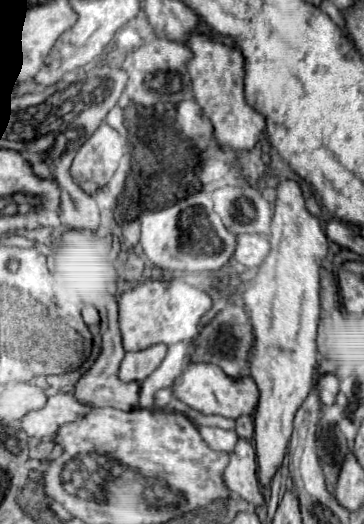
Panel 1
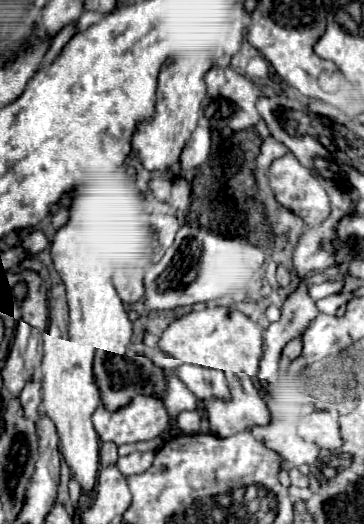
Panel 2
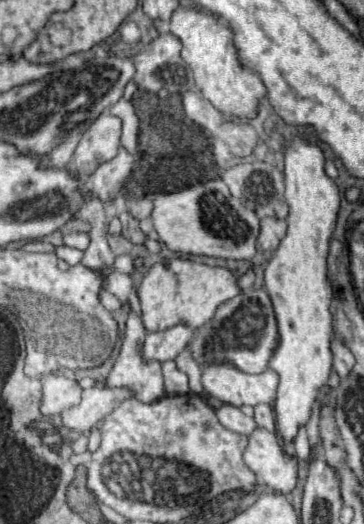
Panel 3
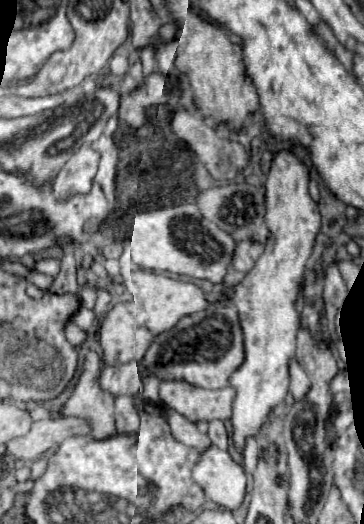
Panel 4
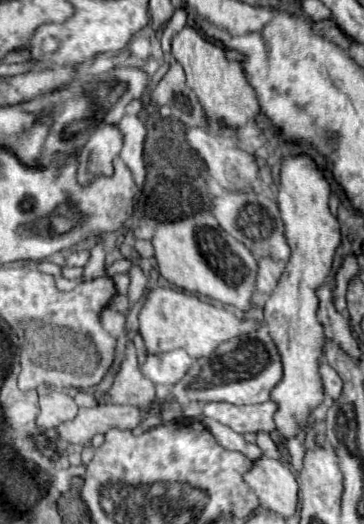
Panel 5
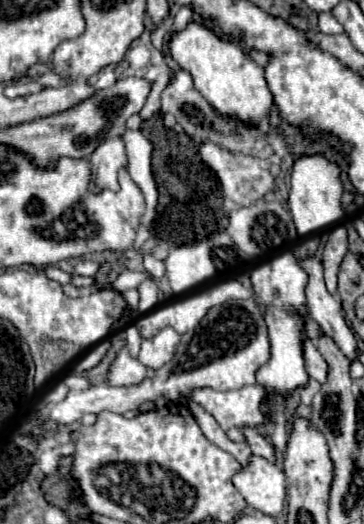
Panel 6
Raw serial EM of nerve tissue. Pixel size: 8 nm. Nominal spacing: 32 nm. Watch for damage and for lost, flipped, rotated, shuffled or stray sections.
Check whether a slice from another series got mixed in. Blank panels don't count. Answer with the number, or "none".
none

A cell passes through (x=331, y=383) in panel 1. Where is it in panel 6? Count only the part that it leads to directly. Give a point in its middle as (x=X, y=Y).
(x=317, y=366)

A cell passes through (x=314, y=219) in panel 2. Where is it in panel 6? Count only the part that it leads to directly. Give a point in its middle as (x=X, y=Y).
(x=107, y=161)

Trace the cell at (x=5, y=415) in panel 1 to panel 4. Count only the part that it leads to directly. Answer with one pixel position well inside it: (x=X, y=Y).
(x=9, y=422)

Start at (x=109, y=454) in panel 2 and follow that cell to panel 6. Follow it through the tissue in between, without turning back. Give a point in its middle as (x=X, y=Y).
(x=262, y=448)

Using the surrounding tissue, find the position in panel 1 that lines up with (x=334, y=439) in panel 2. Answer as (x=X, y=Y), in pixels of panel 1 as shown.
(x=10, y=408)

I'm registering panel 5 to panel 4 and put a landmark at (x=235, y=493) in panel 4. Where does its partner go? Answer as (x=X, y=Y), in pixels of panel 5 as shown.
(x=285, y=498)

